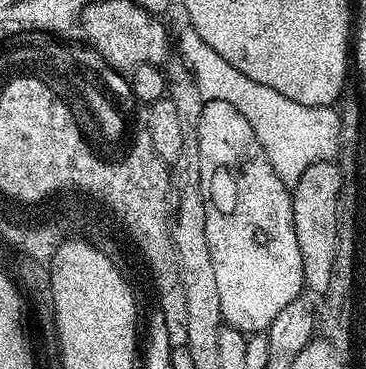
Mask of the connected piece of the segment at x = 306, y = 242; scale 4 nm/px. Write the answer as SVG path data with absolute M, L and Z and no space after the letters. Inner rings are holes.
M335 159L322 160L306 166L302 178L298 178L298 182L290 188L294 234L298 238L298 250L302 250L304 287L309 293L321 294L328 285L328 271L331 271L335 248L336 190L343 179L341 165Z

